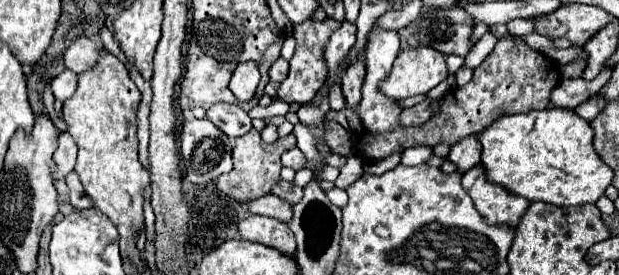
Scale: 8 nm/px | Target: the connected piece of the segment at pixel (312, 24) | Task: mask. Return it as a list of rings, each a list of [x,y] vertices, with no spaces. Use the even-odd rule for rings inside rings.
[[[326,18],[322,22],[316,22],[316,20],[308,20],[308,22],[300,22],[294,26],[294,38],[296,38],[296,52],[290,60],[290,74],[288,78],[280,84],[280,90],[278,90],[278,98],[284,100],[284,102],[298,102],[298,104],[304,104],[304,102],[310,102],[316,92],[320,90],[320,86],[324,84],[326,80],[326,62],[324,62],[324,50],[326,50],[326,42],[330,40],[330,36],[340,28],[340,22],[332,20],[332,18]]]

